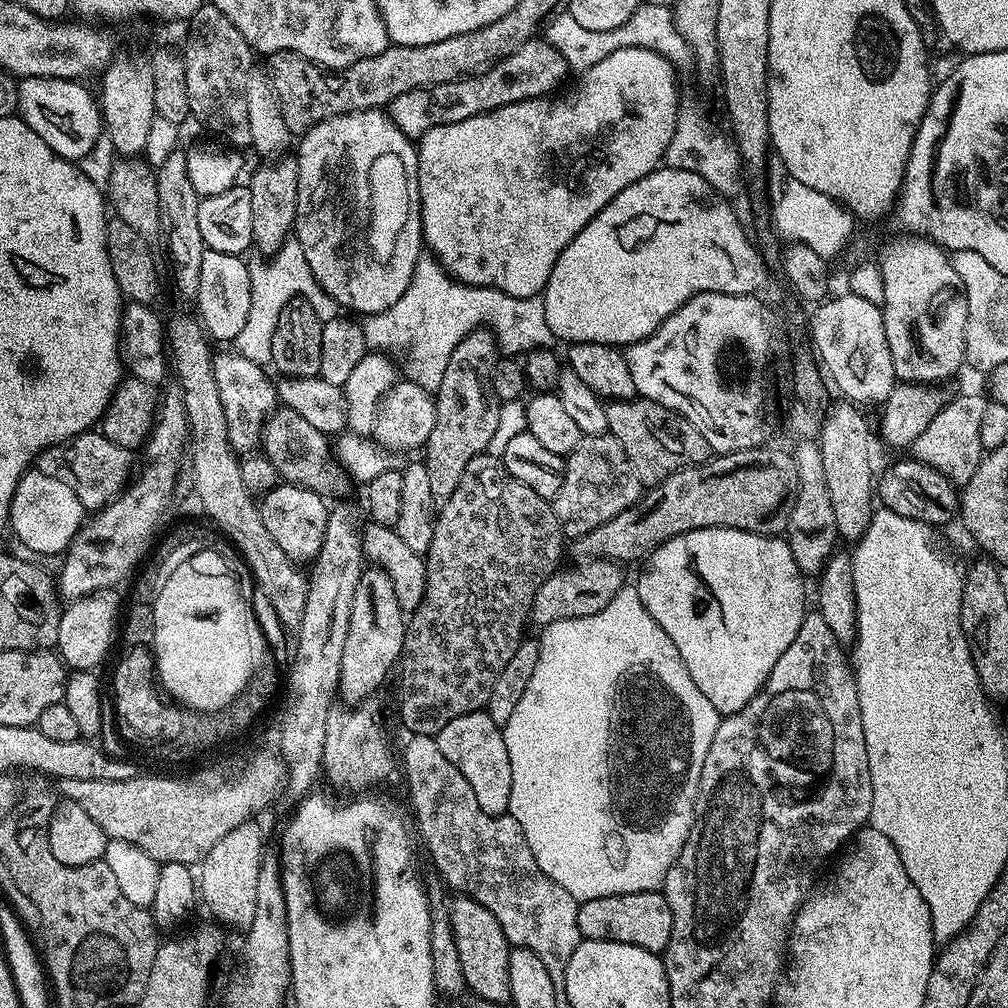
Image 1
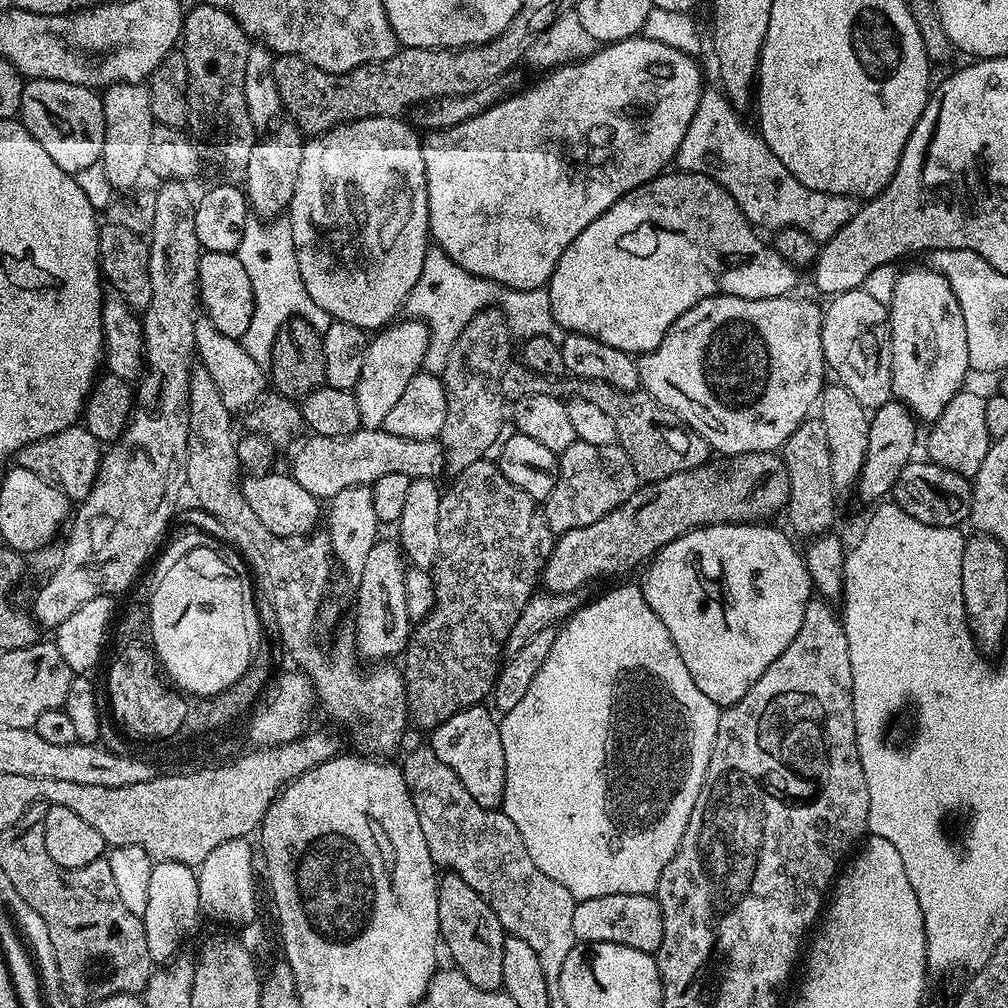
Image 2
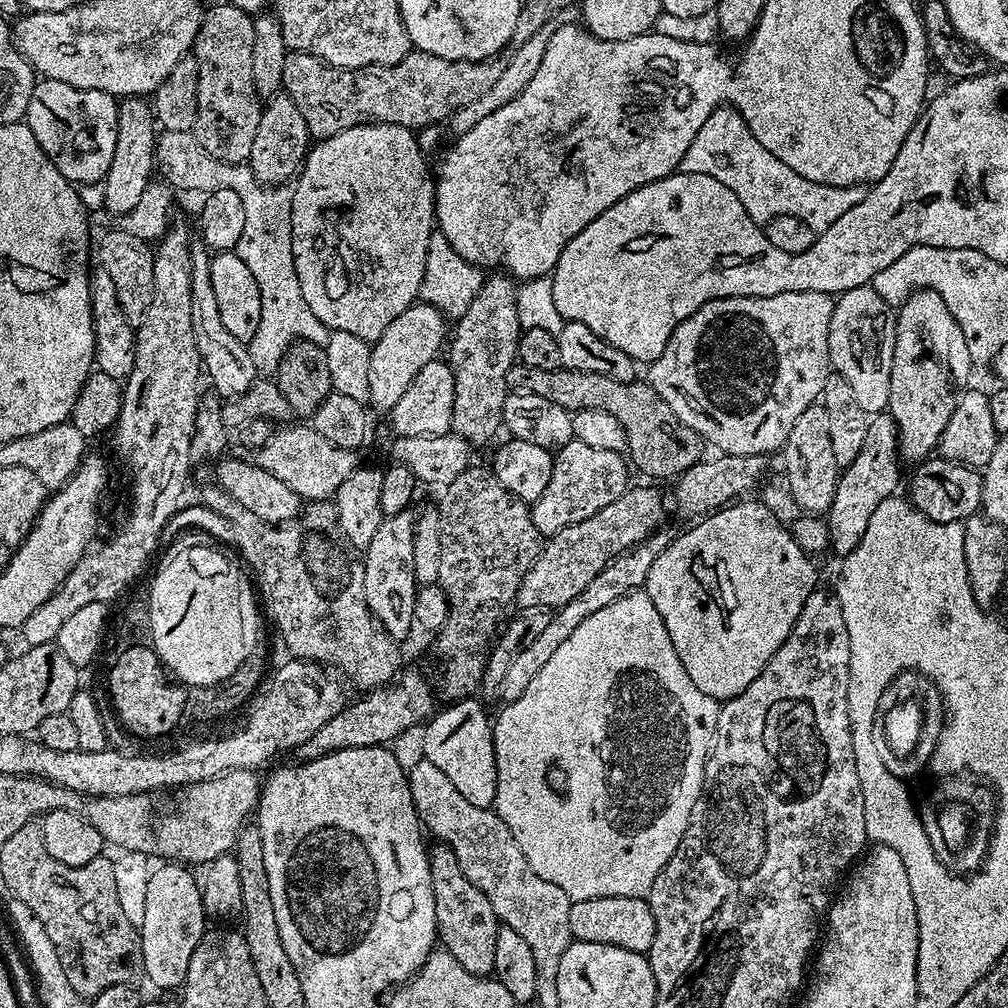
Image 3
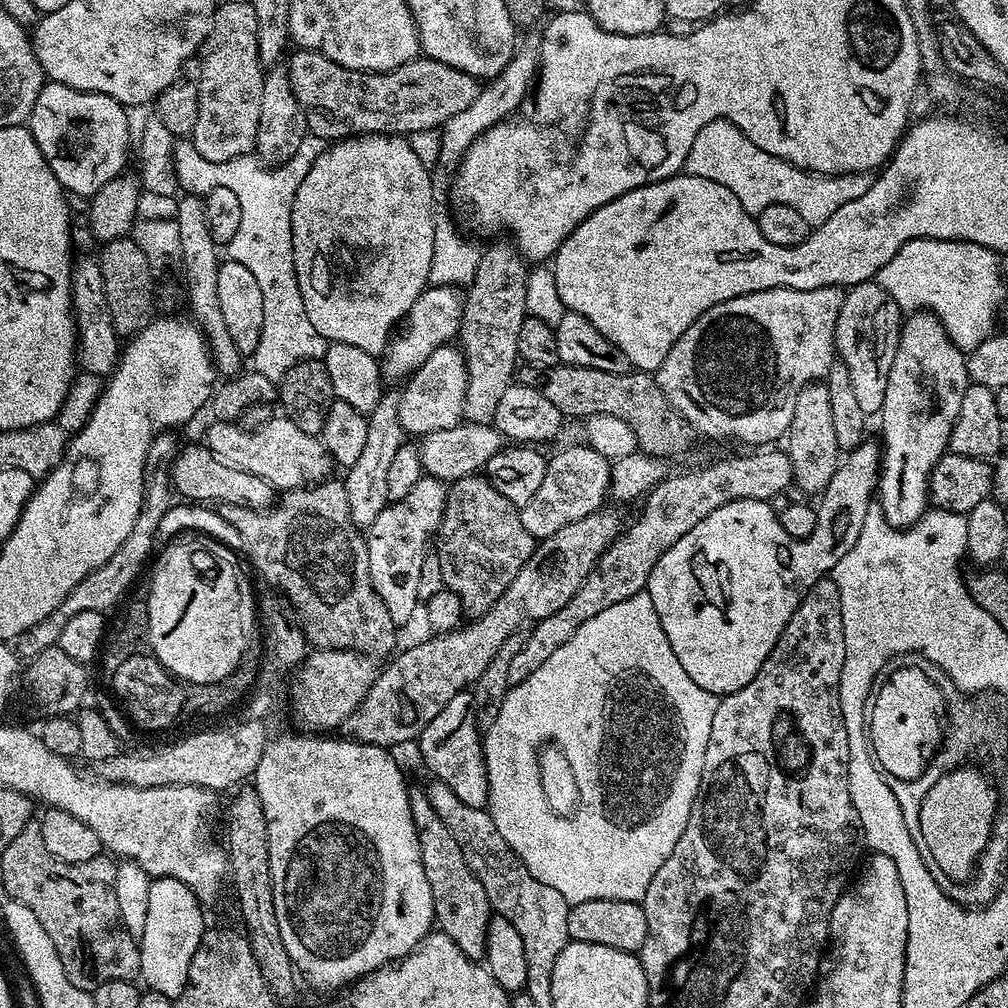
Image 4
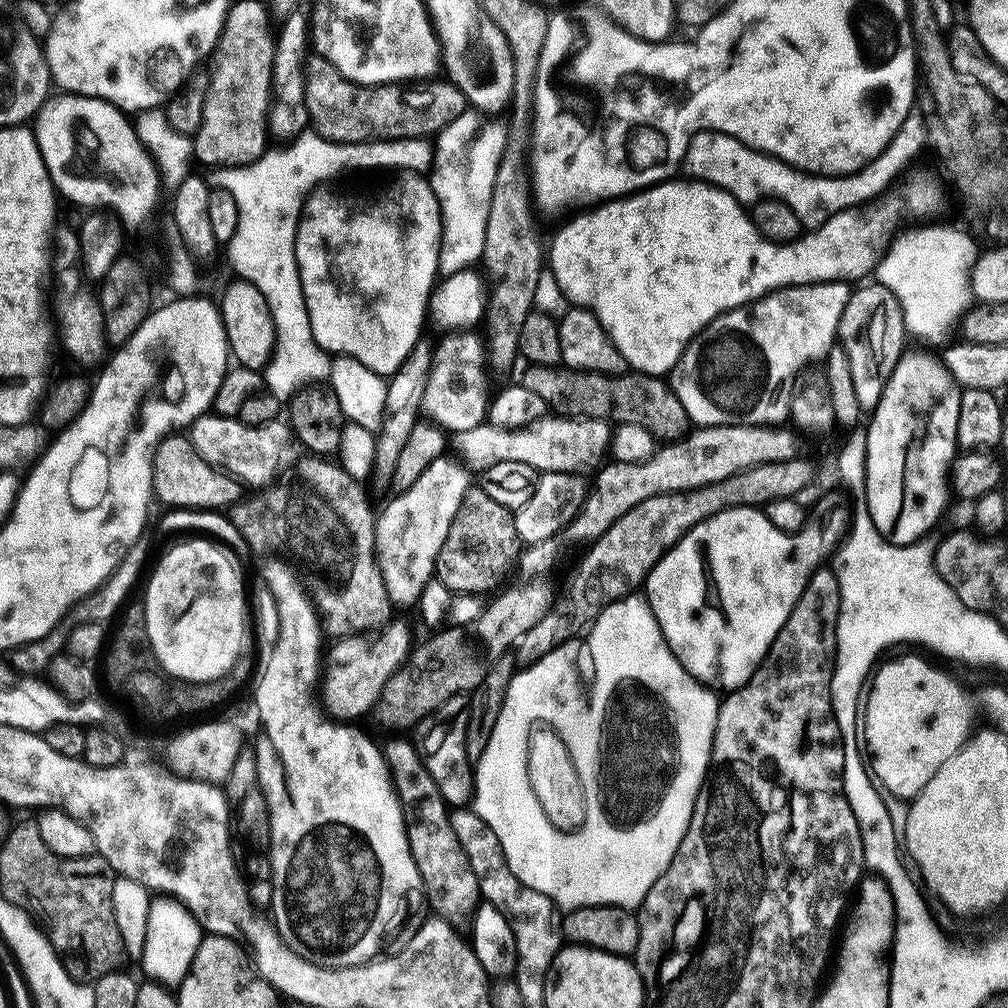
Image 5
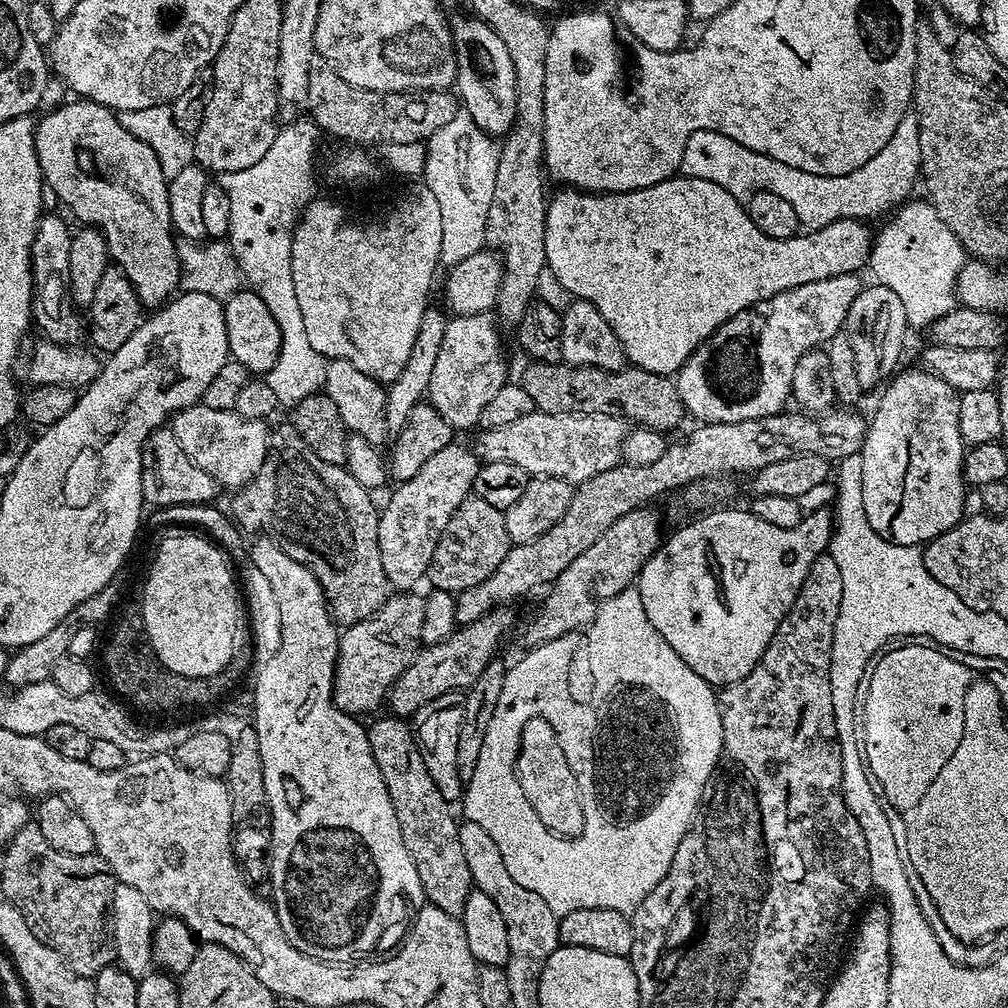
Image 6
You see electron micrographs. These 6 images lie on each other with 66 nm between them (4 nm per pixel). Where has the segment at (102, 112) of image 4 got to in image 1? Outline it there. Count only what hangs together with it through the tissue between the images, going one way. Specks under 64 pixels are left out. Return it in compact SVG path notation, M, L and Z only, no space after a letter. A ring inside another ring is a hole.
M26 76L16 86L16 106L20 119L50 146L54 154L64 160L79 162L83 156L90 154L94 142L102 134L102 117L95 95L84 89L83 83L62 78L45 76Z

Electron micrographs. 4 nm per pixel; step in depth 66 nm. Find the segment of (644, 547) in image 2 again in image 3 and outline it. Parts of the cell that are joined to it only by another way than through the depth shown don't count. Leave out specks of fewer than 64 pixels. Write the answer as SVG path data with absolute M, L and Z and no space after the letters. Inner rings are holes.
M629 487L628 491L622 494L622 498L614 498L614 502L610 502L610 506L598 510L598 514L590 514L590 518L586 518L582 522L574 522L574 526L566 526L566 530L558 530L558 534L547 537L543 541L539 558L526 574L526 578L522 578L520 589L516 592L515 603L520 604L521 609L555 610L566 606L566 602L578 598L578 594L582 594L582 590L586 590L586 586L590 586L590 582L594 582L596 575L610 561L642 543L647 536L651 536L663 525L660 524L663 520L664 500L660 497L658 489Z

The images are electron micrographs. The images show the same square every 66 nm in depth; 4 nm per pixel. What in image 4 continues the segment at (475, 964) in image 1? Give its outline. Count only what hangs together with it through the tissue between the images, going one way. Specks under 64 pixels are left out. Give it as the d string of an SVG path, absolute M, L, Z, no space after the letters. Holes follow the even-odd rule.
M409 787L408 801L410 814L414 818L414 826L418 834L418 846L422 854L422 870L426 870L426 882L430 882L430 894L434 902L435 927L466 954L466 958L483 961L486 950L486 930L488 923L484 921L484 903L487 902L486 890L482 890L482 882L470 870L464 858L464 852L456 836L446 826L430 806L428 793L423 787Z

